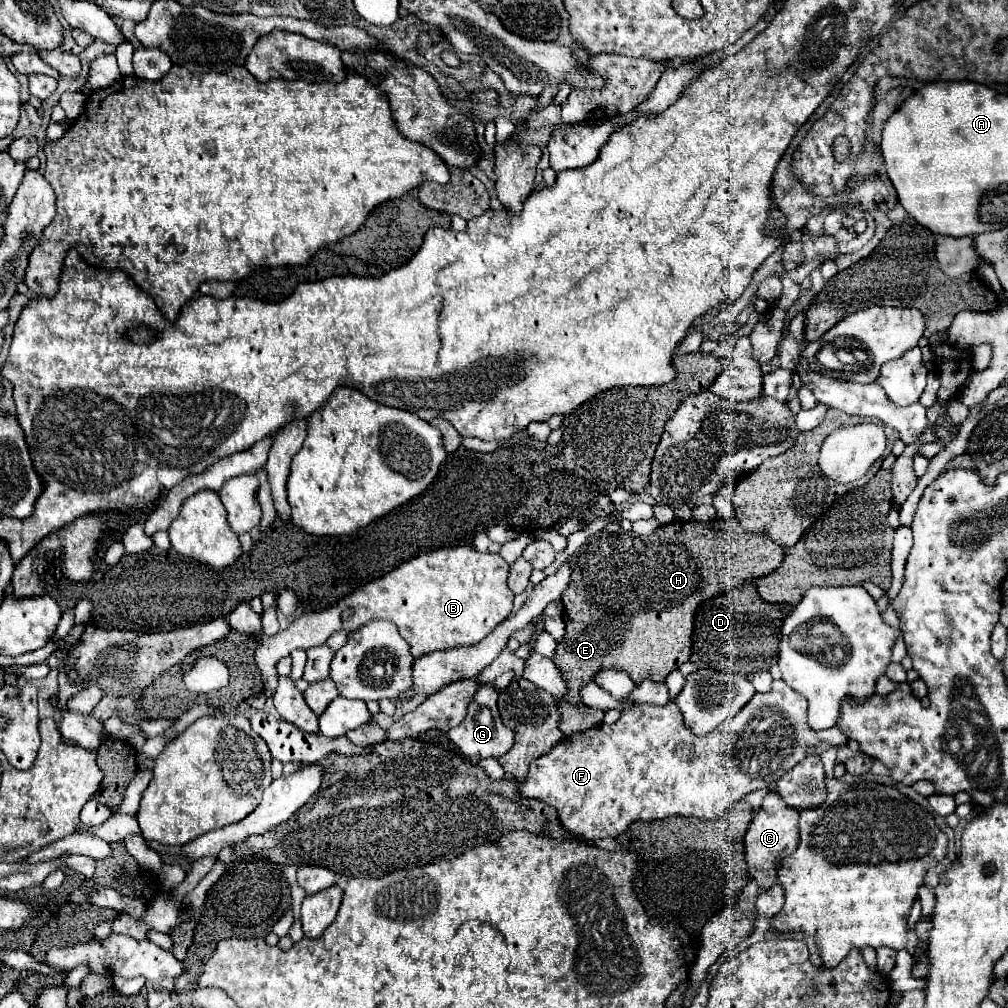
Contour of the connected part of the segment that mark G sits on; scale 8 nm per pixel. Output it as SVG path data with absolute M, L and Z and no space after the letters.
M481 683L481 691L477 691L473 703L469 705L465 721L449 731L449 739L453 741L453 745L467 757L501 757L513 747L513 731L505 727L499 717L497 695L499 693L495 691L493 685Z

